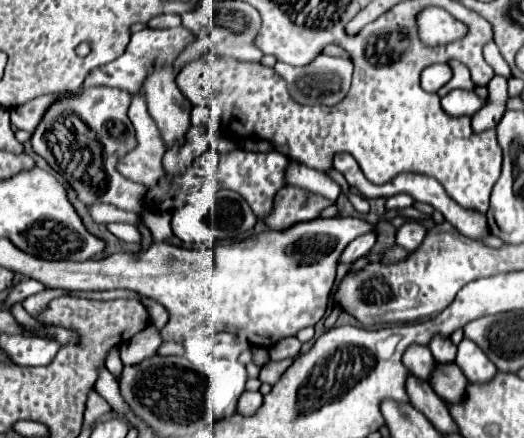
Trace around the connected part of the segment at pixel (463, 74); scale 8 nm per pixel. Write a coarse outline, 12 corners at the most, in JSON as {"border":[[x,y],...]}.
{"border":[[449,62],[453,78],[437,92],[441,98],[455,90],[473,90],[467,66]]}

